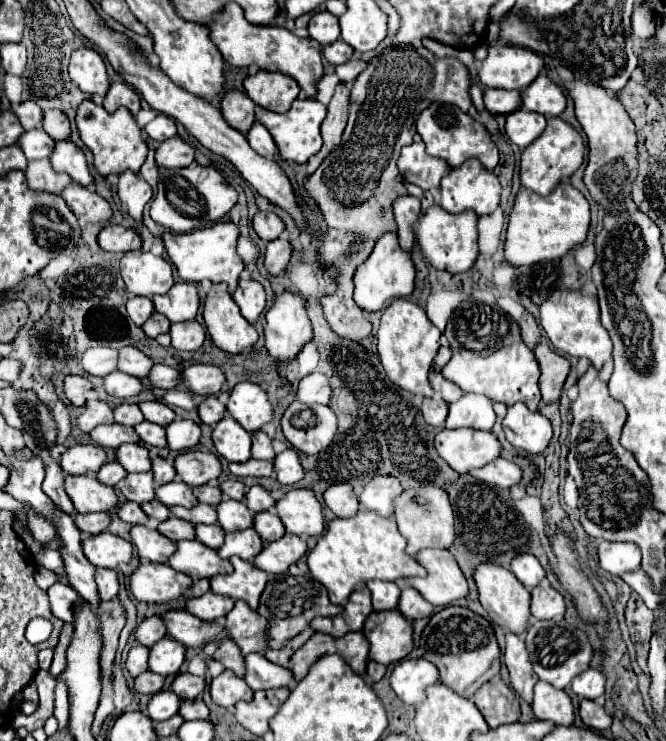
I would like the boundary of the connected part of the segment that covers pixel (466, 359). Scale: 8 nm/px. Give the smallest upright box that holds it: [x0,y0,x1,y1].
[441,296,541,410]

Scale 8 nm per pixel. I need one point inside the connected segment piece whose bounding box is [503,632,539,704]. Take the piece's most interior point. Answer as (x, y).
(523, 678)

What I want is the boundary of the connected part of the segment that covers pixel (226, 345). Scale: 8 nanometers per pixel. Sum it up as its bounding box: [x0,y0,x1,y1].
[203,284,257,354]

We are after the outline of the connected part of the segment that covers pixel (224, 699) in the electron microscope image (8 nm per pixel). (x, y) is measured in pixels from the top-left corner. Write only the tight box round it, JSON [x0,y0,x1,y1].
[211,670,253,708]

